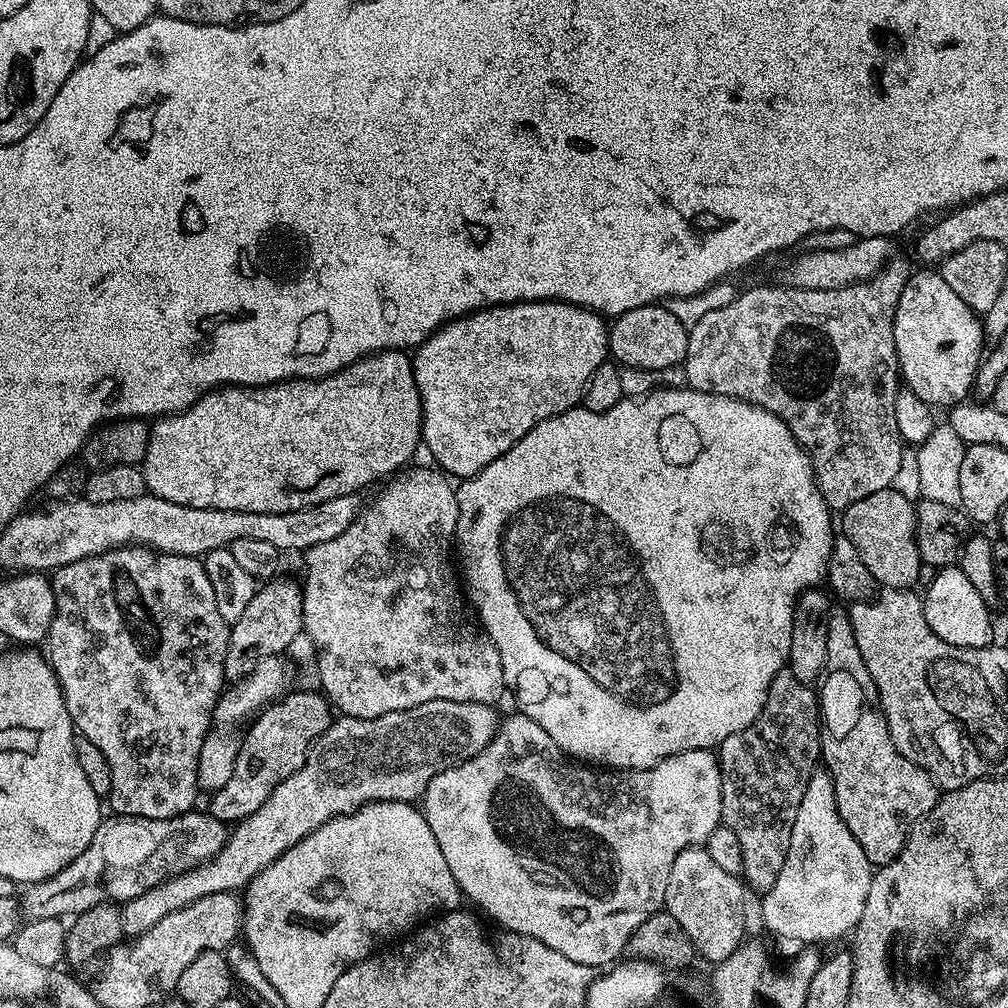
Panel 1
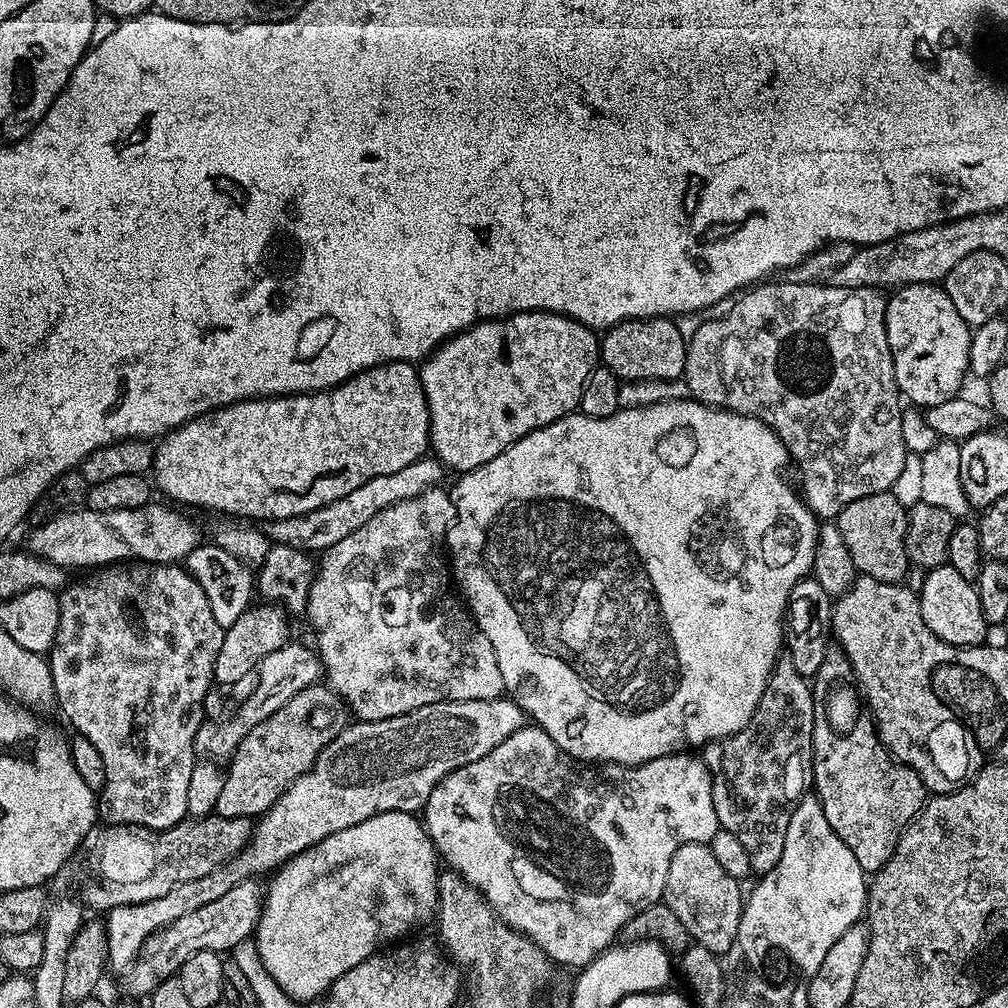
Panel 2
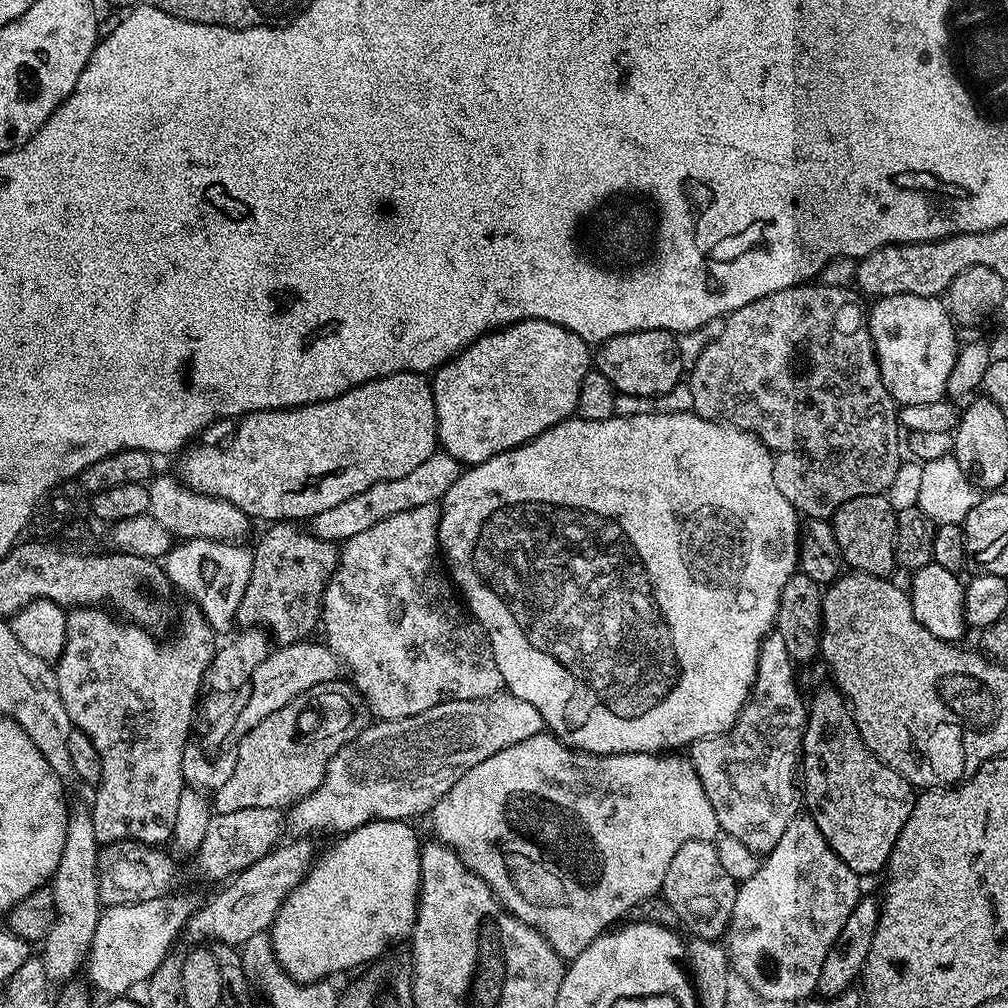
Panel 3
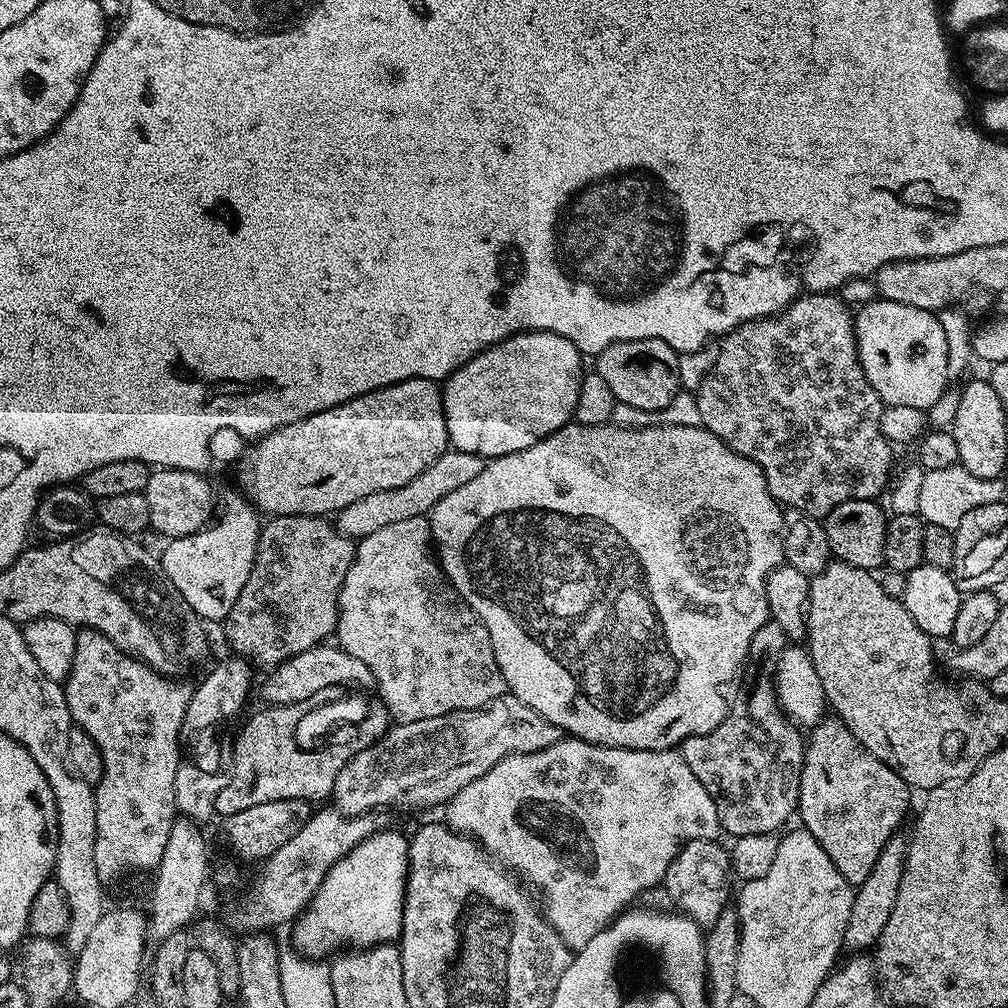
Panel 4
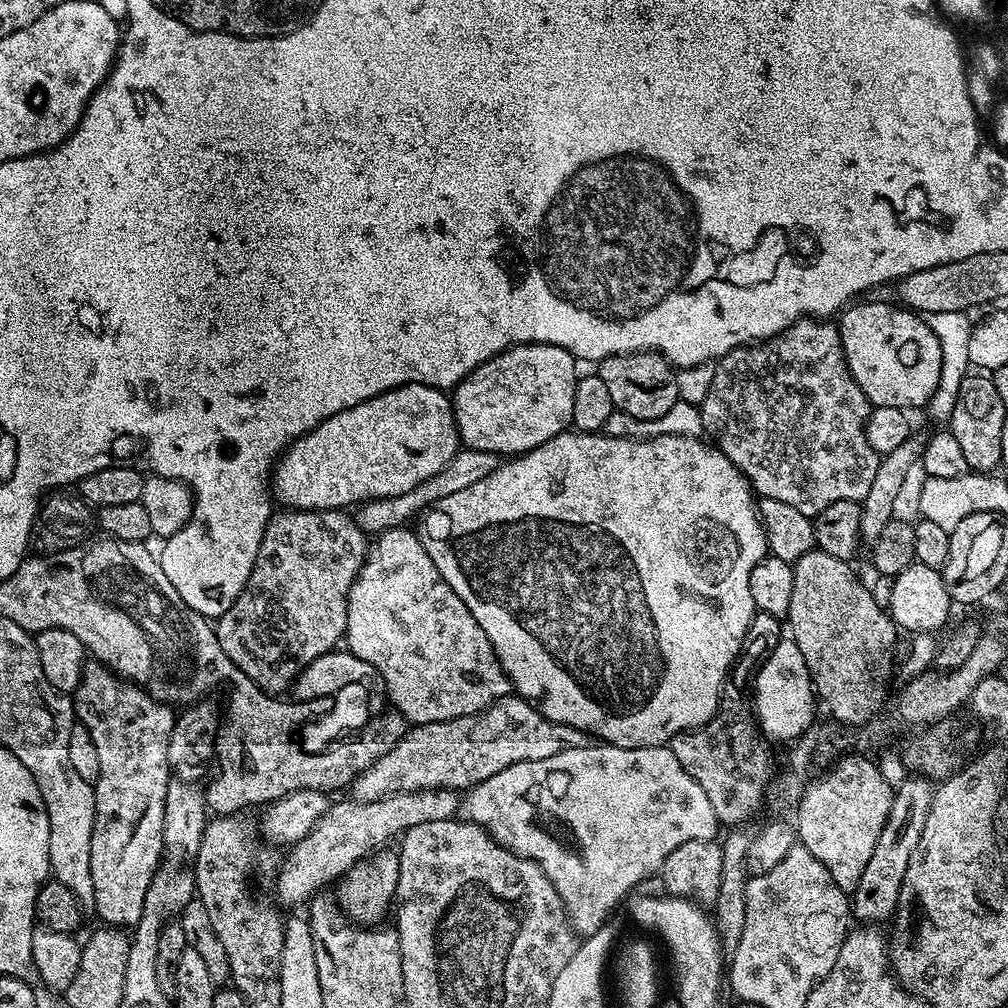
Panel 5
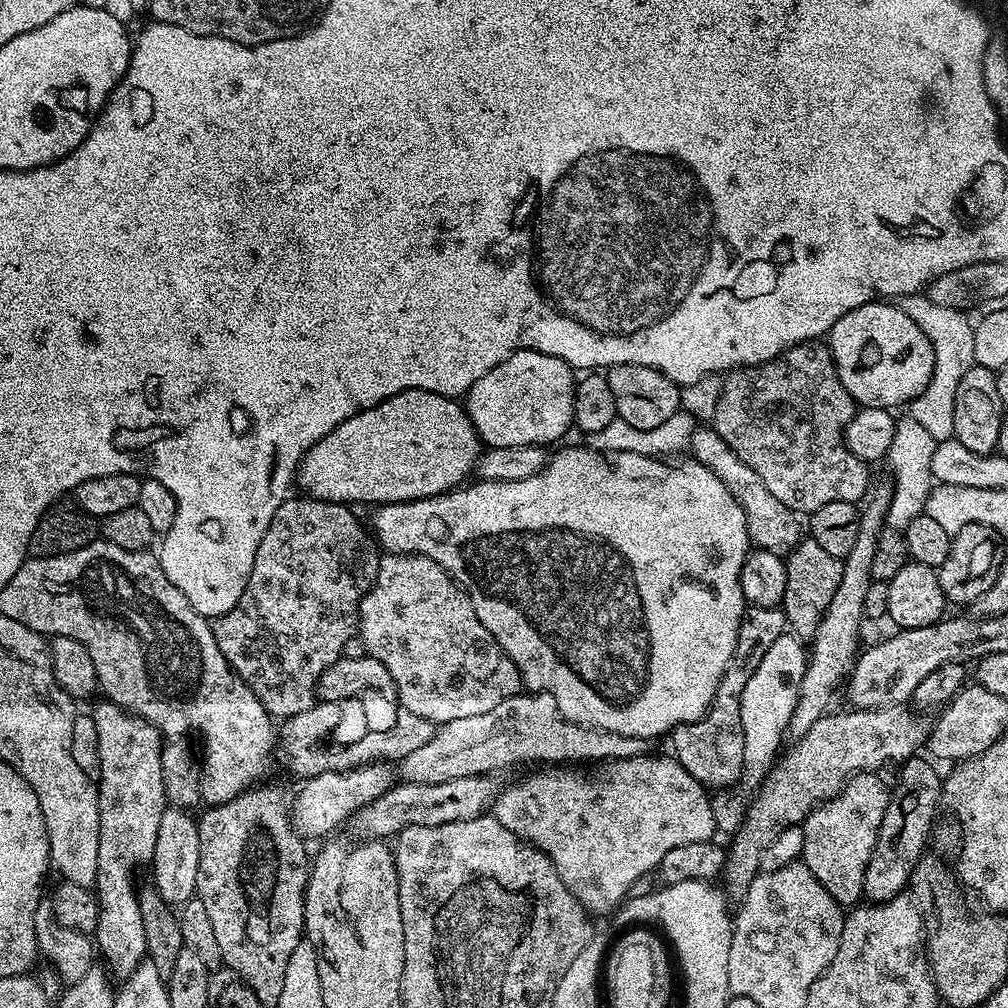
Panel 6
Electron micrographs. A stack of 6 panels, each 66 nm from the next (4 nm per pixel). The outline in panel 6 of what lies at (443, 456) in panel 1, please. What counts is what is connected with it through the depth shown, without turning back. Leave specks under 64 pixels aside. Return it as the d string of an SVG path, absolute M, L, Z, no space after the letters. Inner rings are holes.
M529 348L511 352L494 370L482 374L466 393L468 417L480 436L481 445L549 446L560 440L573 427L574 390L577 377L562 358L542 354Z

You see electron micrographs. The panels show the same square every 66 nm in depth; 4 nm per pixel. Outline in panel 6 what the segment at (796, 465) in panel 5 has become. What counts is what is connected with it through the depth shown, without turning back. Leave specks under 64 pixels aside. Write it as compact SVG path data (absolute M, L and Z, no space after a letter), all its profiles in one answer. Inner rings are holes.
M823 343L796 344L793 348L787 348L780 356L775 356L774 359L766 361L765 364L758 364L750 368L737 368L727 373L723 377L723 381L722 394L718 398L718 406L710 421L711 427L716 429L717 434L726 442L726 446L730 446L730 450L734 450L734 454L738 454L738 458L742 458L742 462L746 462L746 466L750 466L750 470L754 470L754 474L758 474L758 478L762 478L766 490L770 490L770 494L774 494L774 498L778 498L778 502L782 502L797 514L811 514L814 510L826 506L826 502L856 504L865 499L870 488L870 483L868 484L869 465L858 459L844 443L844 428L851 422L854 413L858 411L858 405L856 401L850 398L850 394L846 394L842 382L836 376L836 367L832 361L832 355Z

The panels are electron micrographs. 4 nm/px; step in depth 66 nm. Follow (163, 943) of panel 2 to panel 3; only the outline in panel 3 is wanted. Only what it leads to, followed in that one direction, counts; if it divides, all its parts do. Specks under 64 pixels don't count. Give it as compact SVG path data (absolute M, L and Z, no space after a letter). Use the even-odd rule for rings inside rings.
M296 838L291 842L293 844L281 843L274 847L261 860L231 877L230 882L223 885L225 888L209 904L208 901L201 903L196 913L188 919L186 936L196 940L192 942L239 946L246 942L246 938L254 938L254 934L268 932L278 910L284 905L284 899L304 881L314 863L311 839Z

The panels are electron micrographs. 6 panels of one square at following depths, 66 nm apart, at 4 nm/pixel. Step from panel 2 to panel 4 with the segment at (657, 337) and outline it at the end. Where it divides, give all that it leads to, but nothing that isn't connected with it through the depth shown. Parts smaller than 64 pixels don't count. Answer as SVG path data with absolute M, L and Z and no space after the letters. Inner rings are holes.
M638 338L630 342L614 342L606 346L594 357L594 370L610 385L610 391L618 404L626 406L638 406L638 410L662 410L674 402L674 398L681 392L680 383L680 357L662 338Z

